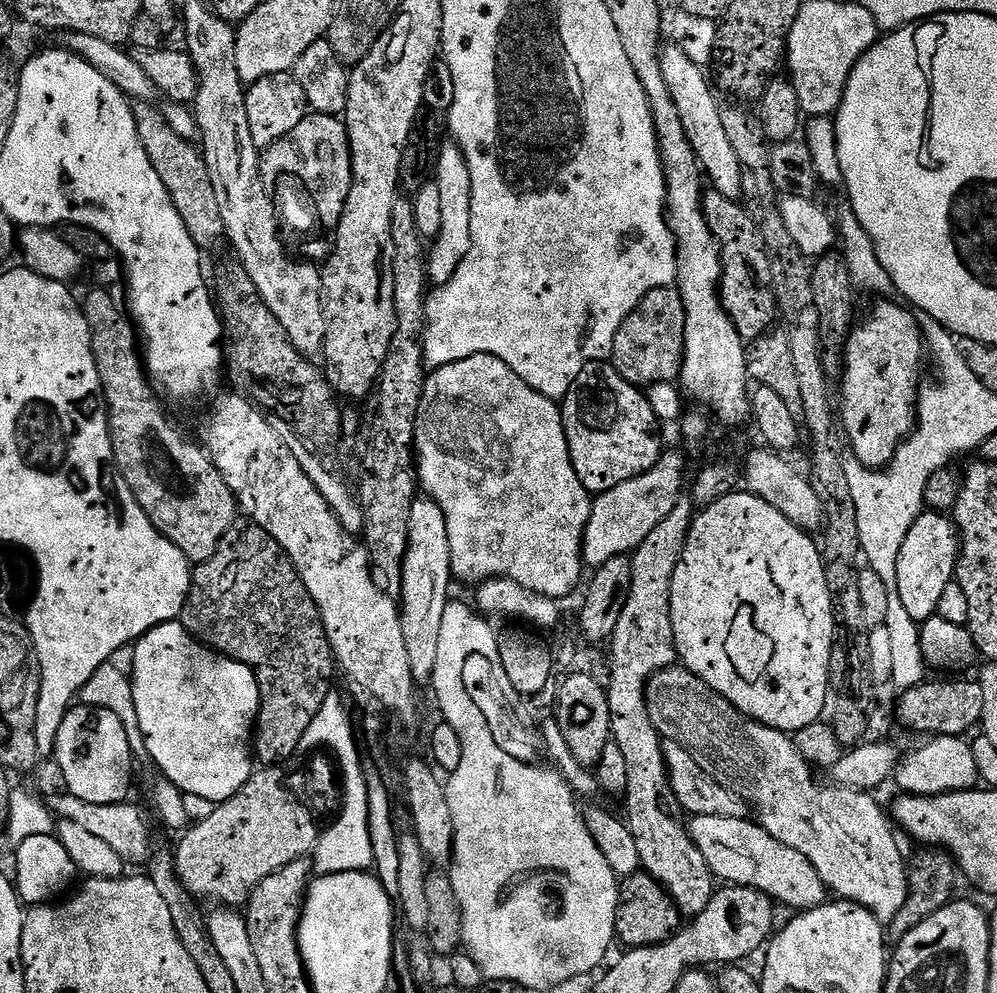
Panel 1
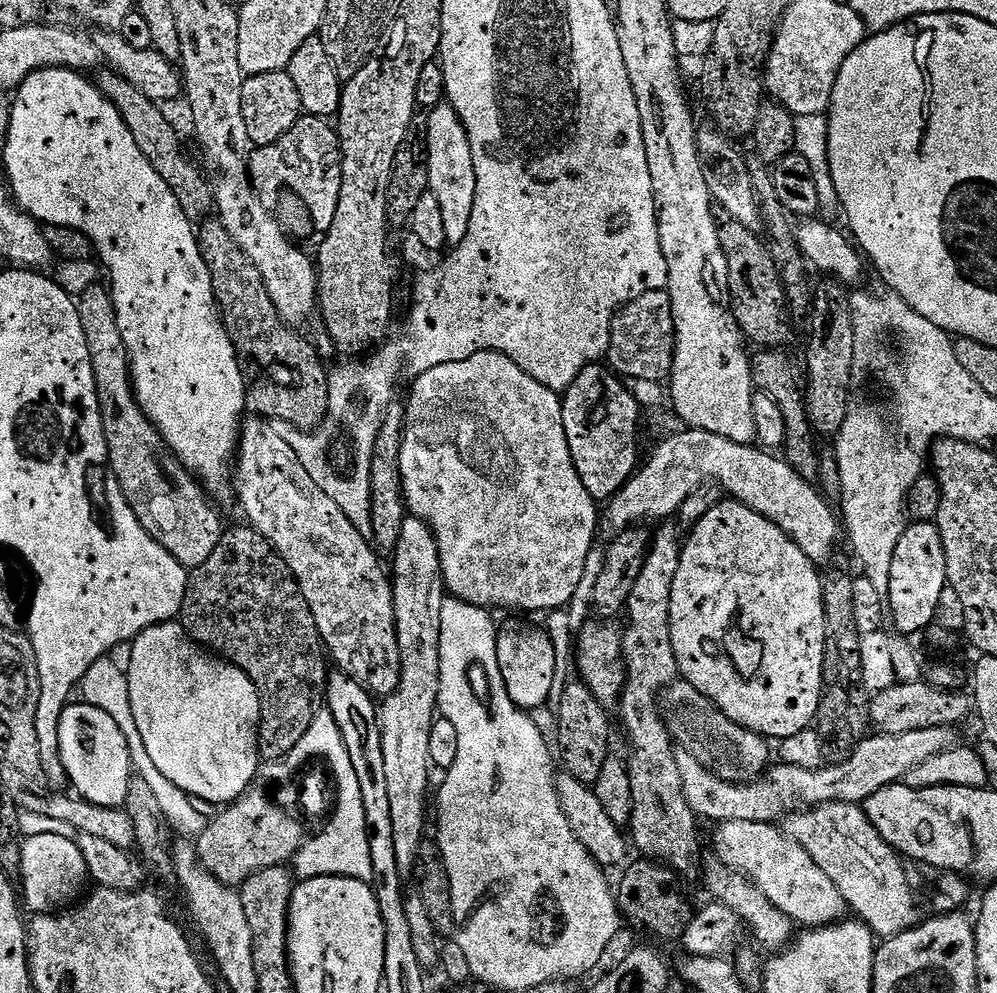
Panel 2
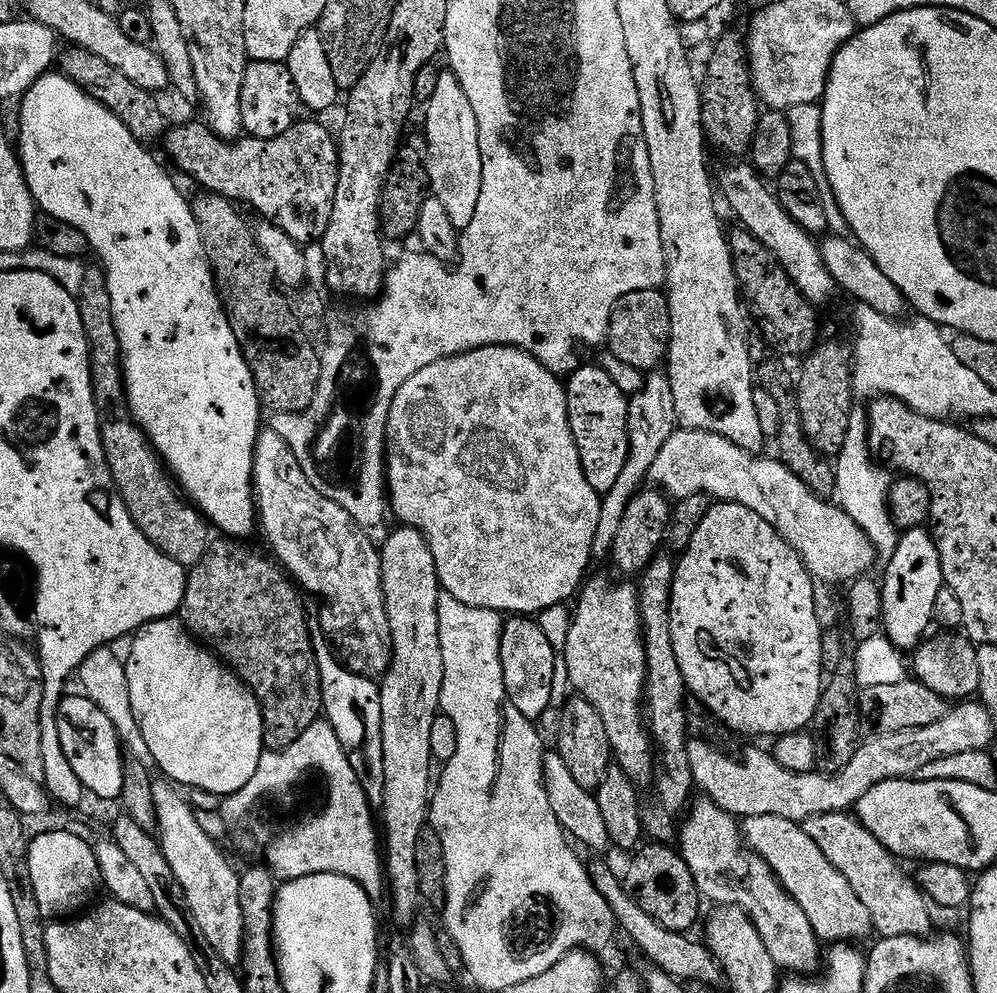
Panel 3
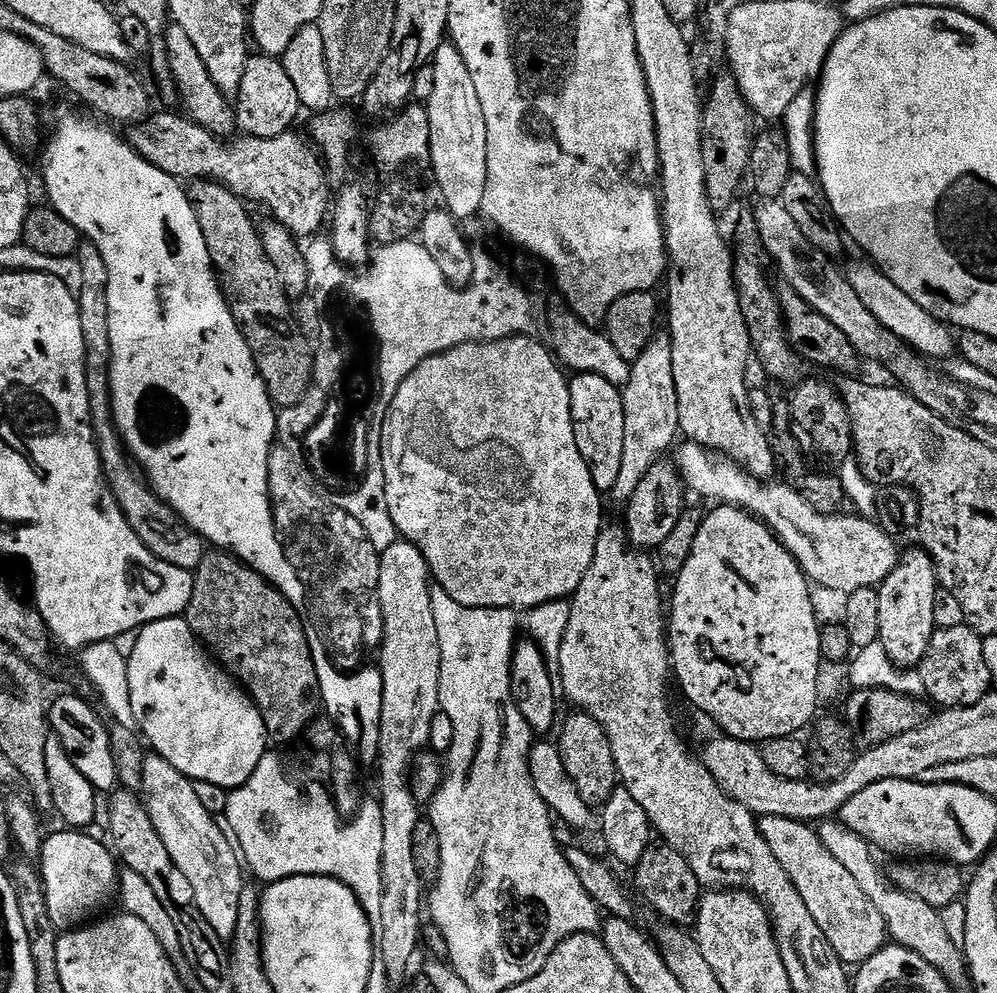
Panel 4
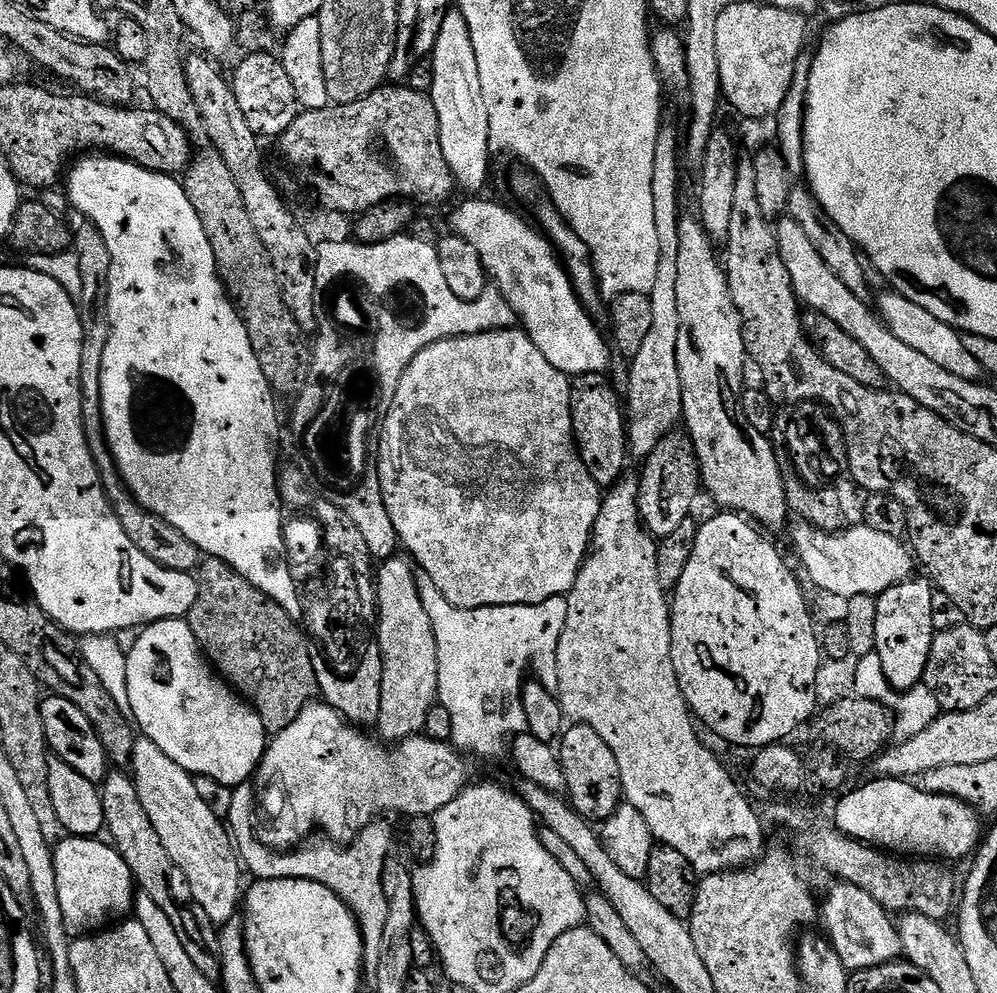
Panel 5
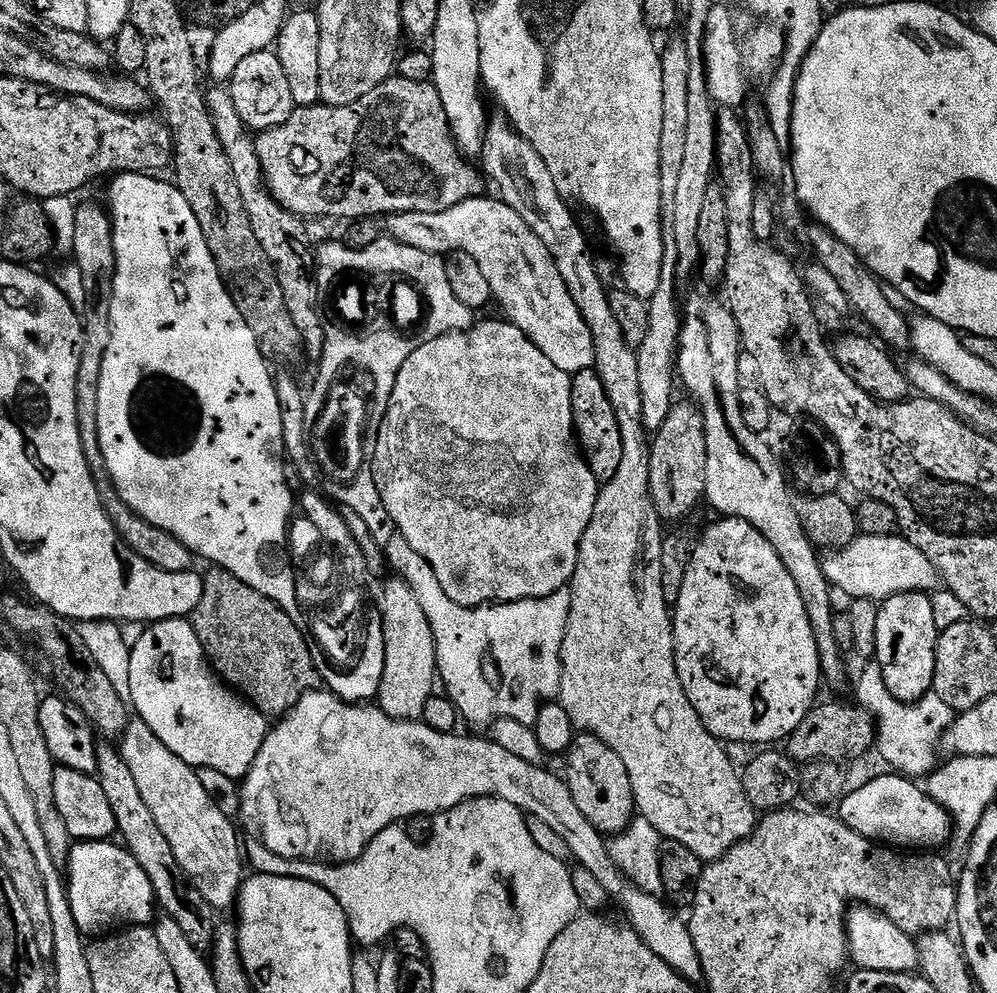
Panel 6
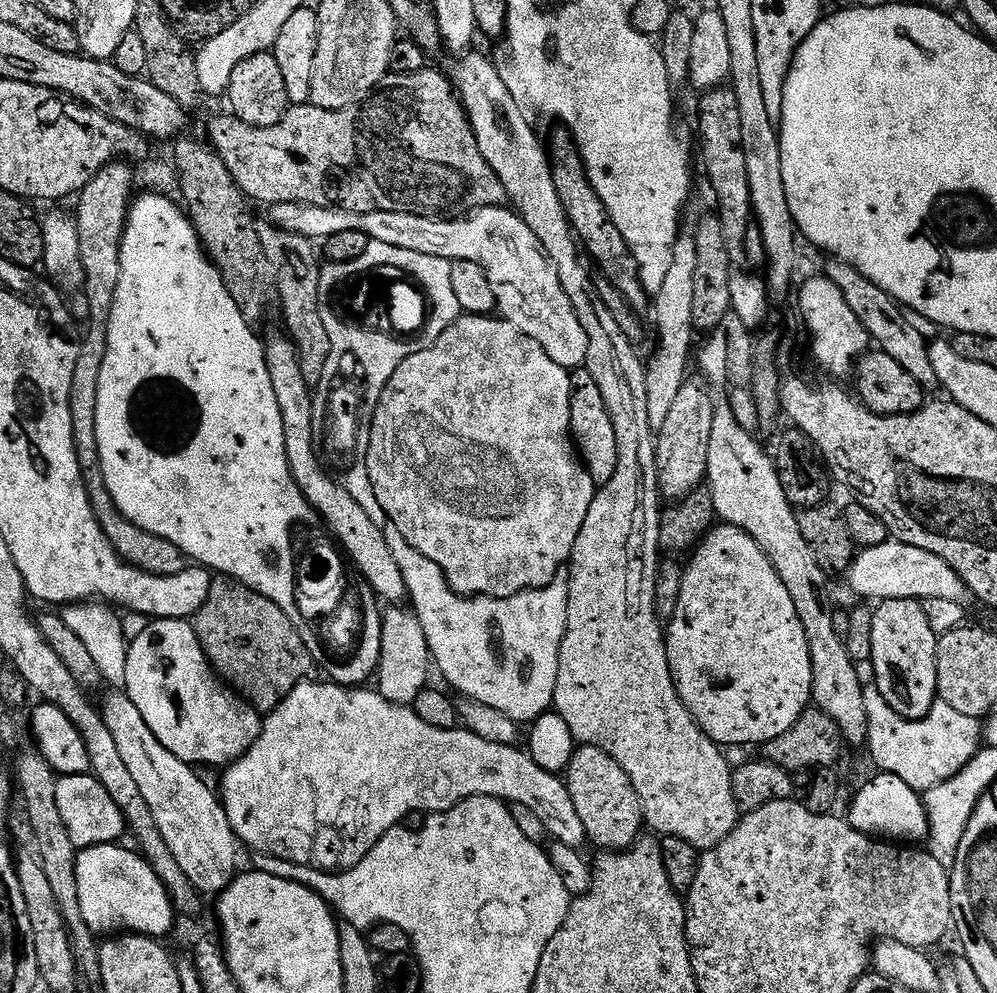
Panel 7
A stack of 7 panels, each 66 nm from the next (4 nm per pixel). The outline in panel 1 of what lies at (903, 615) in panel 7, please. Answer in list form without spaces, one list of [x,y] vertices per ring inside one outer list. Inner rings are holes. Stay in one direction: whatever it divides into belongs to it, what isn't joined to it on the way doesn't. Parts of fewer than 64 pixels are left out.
[[[928,510],[919,516],[914,526],[910,526],[910,534],[906,534],[902,550],[898,550],[898,598],[902,598],[902,606],[906,606],[912,619],[923,622],[936,615],[938,598],[942,598],[942,590],[946,590],[946,586],[953,583],[956,562],[959,559],[960,538],[955,523],[947,515]]]

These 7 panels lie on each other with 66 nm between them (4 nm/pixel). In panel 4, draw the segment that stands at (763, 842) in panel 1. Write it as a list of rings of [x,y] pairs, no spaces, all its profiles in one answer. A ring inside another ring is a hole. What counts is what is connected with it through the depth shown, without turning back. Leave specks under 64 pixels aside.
[[[777,816],[759,817],[760,833],[770,846],[774,858],[786,870],[794,882],[798,894],[806,902],[806,910],[818,922],[822,934],[830,938],[830,946],[846,966],[859,966],[878,953],[889,943],[888,927],[878,912],[878,906],[866,898],[862,886],[854,879],[854,874],[826,850],[820,841],[820,833],[811,823]]]

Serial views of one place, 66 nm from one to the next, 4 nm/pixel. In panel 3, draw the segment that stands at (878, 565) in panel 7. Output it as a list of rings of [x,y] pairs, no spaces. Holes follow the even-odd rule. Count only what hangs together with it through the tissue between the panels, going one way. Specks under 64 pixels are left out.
[[[684,428],[671,436],[666,446],[662,448],[654,466],[650,466],[648,480],[659,491],[667,494],[673,501],[679,502],[690,498],[694,494],[711,496],[713,501],[727,502],[729,504],[741,504],[746,510],[754,510],[758,518],[766,518],[774,530],[784,537],[796,553],[802,558],[802,562],[812,573],[817,581],[825,580],[828,584],[847,585],[853,580],[867,577],[872,568],[872,563],[877,563],[876,547],[866,538],[864,531],[840,509],[839,503],[829,501],[825,497],[818,496],[810,491],[802,478],[795,476],[779,459],[756,460],[753,453],[747,452],[742,446],[734,446],[726,438],[722,438],[713,432],[700,432],[696,428]]]

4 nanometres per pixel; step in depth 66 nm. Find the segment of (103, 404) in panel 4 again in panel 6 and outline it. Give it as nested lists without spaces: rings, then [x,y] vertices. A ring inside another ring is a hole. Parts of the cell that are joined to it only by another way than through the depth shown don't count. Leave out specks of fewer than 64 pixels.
[[[76,204],[74,244],[71,255],[78,270],[82,270],[82,279],[86,290],[86,310],[80,313],[80,321],[84,327],[84,345],[78,362],[78,378],[76,379],[76,413],[78,414],[78,434],[82,438],[82,454],[86,454],[86,462],[92,471],[94,486],[98,486],[98,498],[102,498],[102,506],[114,526],[114,530],[146,562],[158,566],[158,570],[167,572],[186,572],[193,567],[192,551],[178,538],[166,534],[166,530],[158,530],[158,526],[150,526],[130,506],[122,502],[114,482],[110,478],[110,470],[106,470],[106,458],[102,458],[102,442],[98,438],[98,378],[102,378],[102,362],[106,358],[106,346],[110,346],[110,302],[112,301],[112,283],[116,277],[116,255],[114,254],[114,234],[112,218],[105,205]]]

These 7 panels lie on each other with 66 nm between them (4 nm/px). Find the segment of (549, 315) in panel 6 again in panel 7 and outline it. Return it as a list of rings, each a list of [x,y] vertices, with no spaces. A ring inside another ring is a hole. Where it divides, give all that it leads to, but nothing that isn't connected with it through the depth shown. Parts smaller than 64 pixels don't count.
[[[277,204],[271,209],[271,219],[285,227],[288,231],[306,237],[313,242],[327,242],[334,234],[342,234],[350,230],[358,230],[366,234],[374,242],[386,242],[389,246],[399,246],[402,250],[414,250],[417,254],[443,260],[469,260],[478,262],[482,270],[486,270],[486,278],[494,289],[494,298],[499,315],[510,321],[522,334],[534,338],[558,366],[575,370],[584,367],[586,362],[586,330],[582,330],[582,322],[578,322],[578,314],[574,314],[574,306],[570,306],[570,298],[566,298],[566,290],[562,290],[562,281],[558,278],[558,270],[554,270],[554,262],[542,250],[542,242],[526,226],[526,222],[511,207],[475,208],[474,211],[461,214],[455,218],[438,216],[419,216],[394,210],[377,210],[376,212],[351,212],[341,208],[326,206],[310,206],[309,204]]]

